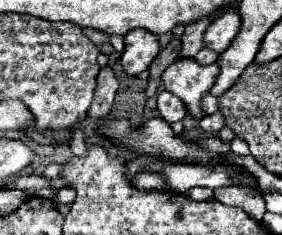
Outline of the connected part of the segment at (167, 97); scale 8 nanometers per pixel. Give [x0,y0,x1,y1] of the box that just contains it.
[157,91,187,123]

